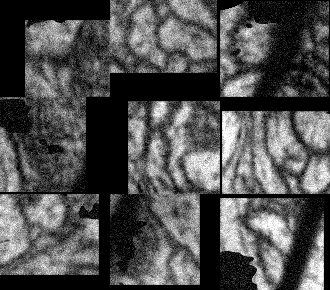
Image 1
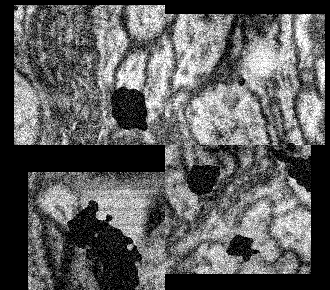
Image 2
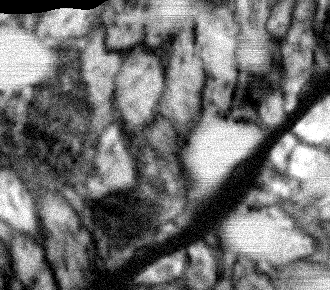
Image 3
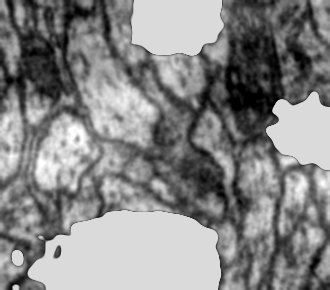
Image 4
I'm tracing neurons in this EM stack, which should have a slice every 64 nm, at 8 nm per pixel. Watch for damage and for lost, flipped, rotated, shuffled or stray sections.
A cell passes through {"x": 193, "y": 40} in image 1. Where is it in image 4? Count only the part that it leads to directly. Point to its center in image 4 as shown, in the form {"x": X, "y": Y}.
{"x": 5, "y": 262}

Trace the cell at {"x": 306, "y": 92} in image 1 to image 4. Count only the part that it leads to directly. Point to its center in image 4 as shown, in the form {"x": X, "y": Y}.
{"x": 67, "y": 152}

